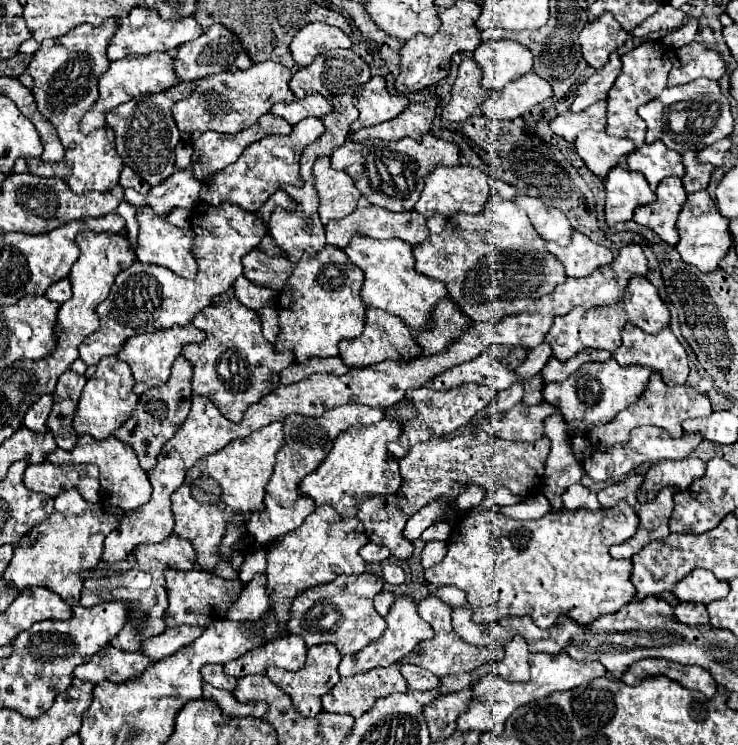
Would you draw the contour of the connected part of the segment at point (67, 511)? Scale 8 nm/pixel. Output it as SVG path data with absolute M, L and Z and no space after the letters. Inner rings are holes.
M69 488L61 492L55 500L55 510L47 520L37 524L29 534L21 538L15 546L13 558L5 570L5 580L15 582L15 586L47 586L57 592L69 606L79 602L79 594L83 588L83 572L95 570L101 560L101 548L105 536L115 530L123 518L121 508L107 508L103 502L91 504L85 500L77 488Z

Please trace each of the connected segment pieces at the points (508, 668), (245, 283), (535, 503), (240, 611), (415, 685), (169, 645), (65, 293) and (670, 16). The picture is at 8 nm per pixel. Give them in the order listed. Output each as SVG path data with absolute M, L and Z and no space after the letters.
M515 636L505 646L505 658L499 662L497 674L509 682L527 682L530 679L528 644L523 636Z
M239 276L233 284L237 300L241 300L241 304L245 304L251 310L261 310L261 308L275 308L277 302L277 292L273 292L271 288L263 288L257 286L253 282L249 282L245 276Z
M535 494L535 496L527 496L523 502L513 504L513 506L503 506L501 512L517 518L517 520L535 520L545 516L551 510L551 504L547 502L547 498L543 494Z
M255 574L251 582L245 584L237 604L229 608L227 618L231 620L259 620L273 604L273 598L267 588L267 576Z
M401 664L401 674L407 680L407 686L411 690L431 690L437 688L439 678L433 676L429 670L423 670L413 664Z
M173 628L173 630L165 630L159 636L151 636L149 640L145 640L141 644L141 652L151 658L151 660L161 660L165 656L175 654L177 650L181 650L183 646L191 644L197 636L201 636L201 628Z
M63 278L57 284L49 286L49 292L45 292L45 298L51 300L51 302L59 302L59 304L67 302L71 298L71 284L69 284L69 280Z
M661 4L661 8L653 16L649 16L649 20L643 20L643 24L633 30L633 36L647 36L659 30L677 30L687 22L689 14L683 8L671 8L669 4Z

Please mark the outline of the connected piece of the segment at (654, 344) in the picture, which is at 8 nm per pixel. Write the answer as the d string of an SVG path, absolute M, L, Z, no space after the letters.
M625 324L623 326L623 342L619 346L619 350L613 354L613 358L621 364L621 366L631 366L631 364L639 364L639 366L647 366L653 372L659 372L663 376L663 382L669 386L677 386L677 384L685 384L687 376L689 376L689 358L685 348L679 344L679 340L675 338L675 334L665 328L659 334L651 336L643 330L639 330L635 324Z

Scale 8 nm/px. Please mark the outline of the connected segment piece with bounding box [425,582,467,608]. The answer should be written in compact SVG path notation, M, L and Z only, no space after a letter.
M425 582L425 586L435 590L435 598L439 598L441 602L445 602L451 608L459 608L459 606L463 606L467 602L465 592L461 592L457 586L433 586L429 582Z

